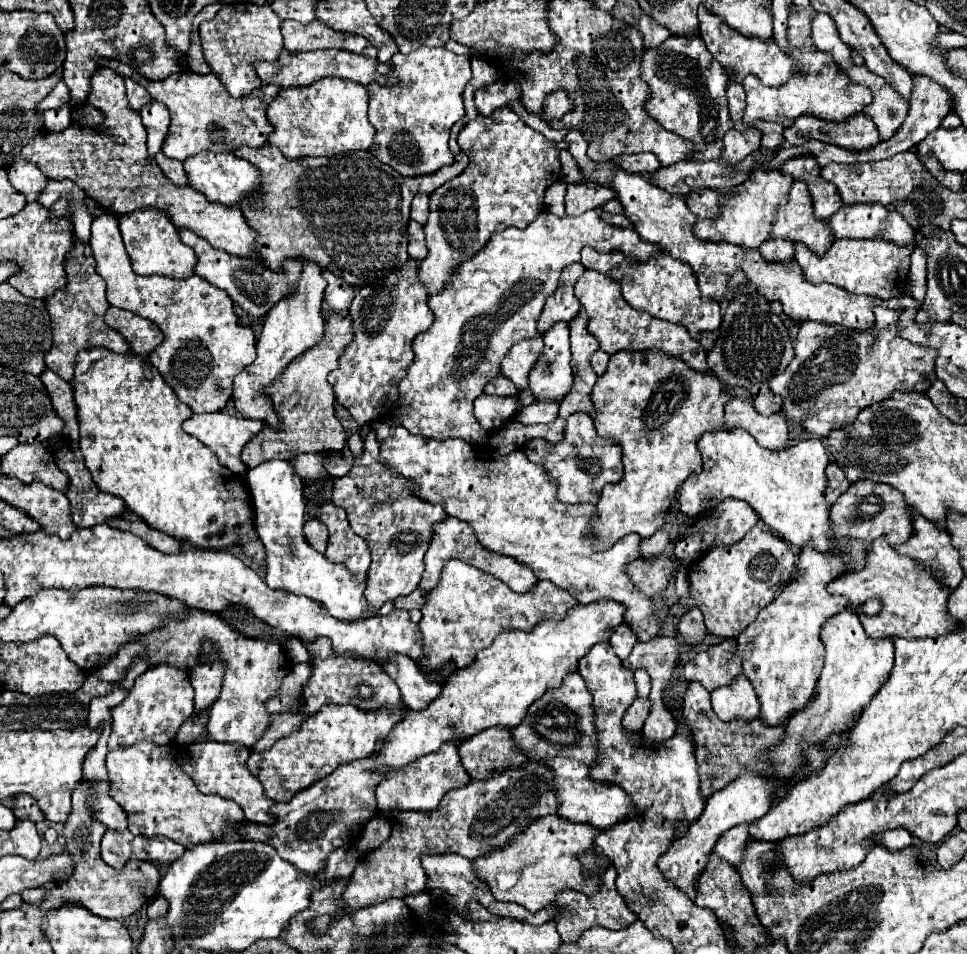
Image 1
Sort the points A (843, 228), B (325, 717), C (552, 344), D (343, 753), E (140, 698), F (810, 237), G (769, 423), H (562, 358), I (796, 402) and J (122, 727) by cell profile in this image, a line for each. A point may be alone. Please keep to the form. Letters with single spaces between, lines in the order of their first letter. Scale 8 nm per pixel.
A
B D
C H
E J
F
G
I

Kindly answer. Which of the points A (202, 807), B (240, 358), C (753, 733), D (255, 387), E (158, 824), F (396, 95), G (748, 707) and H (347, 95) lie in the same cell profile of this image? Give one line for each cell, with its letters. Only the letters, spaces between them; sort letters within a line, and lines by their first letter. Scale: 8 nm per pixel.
A E
B
C
D
F
G
H

